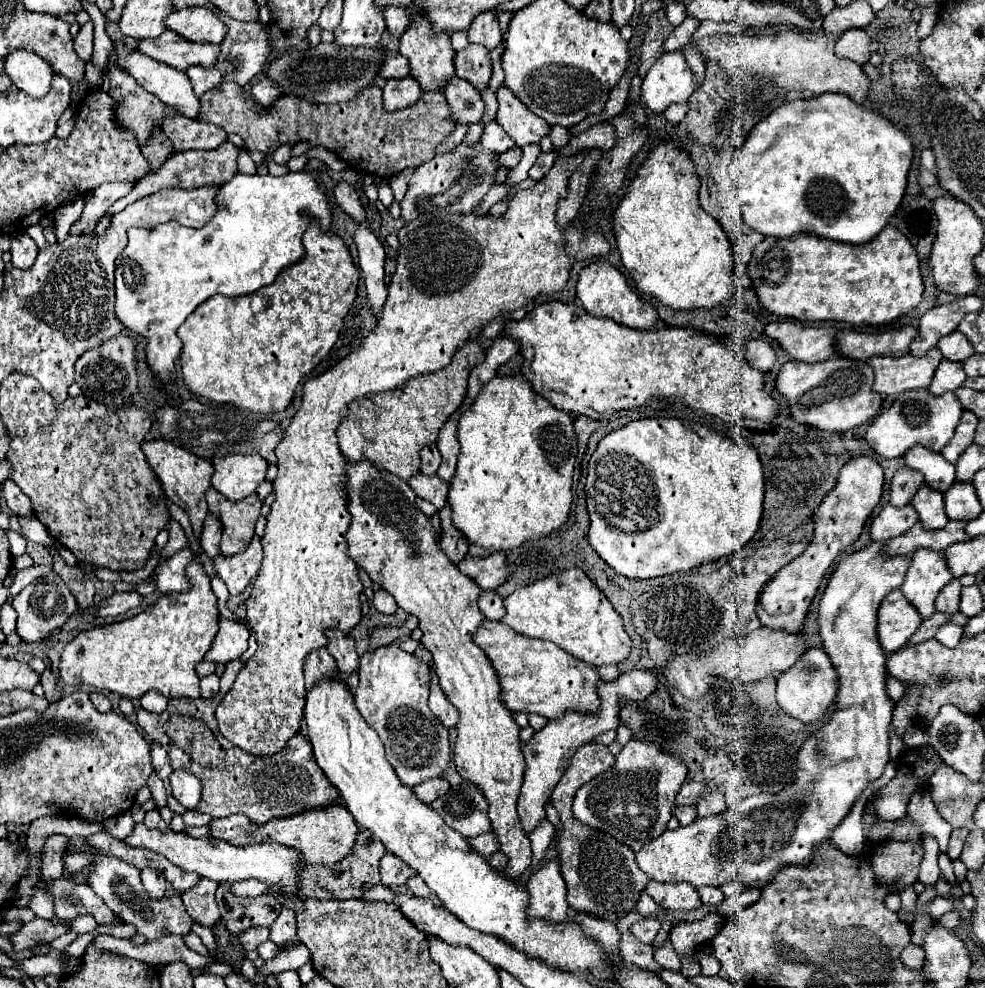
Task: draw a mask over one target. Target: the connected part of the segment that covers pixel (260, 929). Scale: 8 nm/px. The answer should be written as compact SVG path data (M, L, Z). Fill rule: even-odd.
M252 926L252 928L248 928L248 930L244 930L240 934L240 942L242 942L244 950L256 950L256 946L266 942L268 936L270 936L270 928L266 928L266 926Z

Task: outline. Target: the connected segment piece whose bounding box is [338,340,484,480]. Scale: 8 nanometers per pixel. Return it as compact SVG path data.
M466 340L466 344L454 352L452 362L446 368L410 378L390 392L378 392L372 398L352 402L348 406L350 414L338 426L342 454L348 460L370 460L378 468L408 480L420 470L420 450L436 442L444 422L460 408L468 390L470 370L482 360L482 344L478 344L478 340Z

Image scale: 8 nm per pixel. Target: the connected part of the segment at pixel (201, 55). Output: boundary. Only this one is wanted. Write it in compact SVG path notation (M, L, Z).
M166 30L154 40L140 40L136 46L138 52L144 52L146 56L168 64L176 70L186 70L192 64L202 66L214 66L220 46L216 44L194 44L184 38L180 38L176 32Z

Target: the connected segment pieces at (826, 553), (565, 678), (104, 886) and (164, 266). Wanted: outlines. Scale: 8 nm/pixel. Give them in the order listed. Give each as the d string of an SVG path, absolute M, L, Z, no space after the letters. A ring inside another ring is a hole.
M868 456L852 458L840 470L836 488L824 498L822 506L814 514L814 524L816 524L814 540L810 542L810 546L806 548L804 554L800 554L796 560L786 564L766 584L766 588L760 596L760 606L762 606L764 612L758 612L758 618L766 628L772 628L772 630L782 628L790 634L800 634L802 632L808 608L810 608L810 604L812 604L812 600L818 592L818 586L820 586L826 570L830 568L834 558L842 550L846 550L846 546L850 546L852 542L858 540L870 512L880 502L882 488L884 488L882 468L876 460L872 460Z
M484 620L484 624L480 624L476 630L474 644L478 644L492 660L492 668L500 682L500 700L504 700L504 706L510 712L536 712L544 718L560 718L566 710L598 710L600 700L596 694L596 684L600 682L600 676L590 664L576 660L560 646L536 638L526 638L502 622L490 620Z
M84 836L70 838L70 844L68 844L62 860L64 860L66 876L74 876L74 872L88 872L86 874L88 886L106 902L106 906L110 910L116 912L116 916L122 916L122 920L126 924L132 924L138 930L138 934L146 936L148 942L168 936L168 934L184 936L192 930L192 920L190 920L188 912L184 910L182 898L178 898L178 896L166 898L164 896L162 900L152 900L140 882L140 870L136 866L124 862L118 856L100 852L98 848L90 846Z
M288 172L284 176L272 176L272 174L266 174L266 176L260 176L260 174L236 174L234 180L226 182L218 194L214 196L214 202L218 206L216 214L210 218L208 224L204 224L202 228L186 228L186 226L180 226L176 220L170 220L170 222L164 222L164 224L158 224L154 228L128 228L128 246L122 250L122 254L118 256L118 262L116 262L116 316L118 320L122 322L124 328L128 328L130 332L138 334L144 338L146 346L144 346L144 352L146 352L146 364L148 368L156 374L156 378L160 380L160 384L164 388L168 386L176 386L176 368L174 368L174 362L176 358L180 356L180 350L182 350L182 342L180 338L176 336L176 330L178 326L202 304L206 302L208 298L216 296L216 294L222 294L222 296L244 296L244 294L252 294L256 290L260 290L262 286L270 286L276 276L290 264L296 264L302 256L304 256L304 248L302 248L302 234L306 232L308 224L310 224L310 218L302 216L300 210L310 210L312 218L318 218L322 228L330 228L332 224L332 212L330 212L330 204L328 204L328 198L324 192L318 190L318 184L314 182L314 178L308 174L308 172Z

